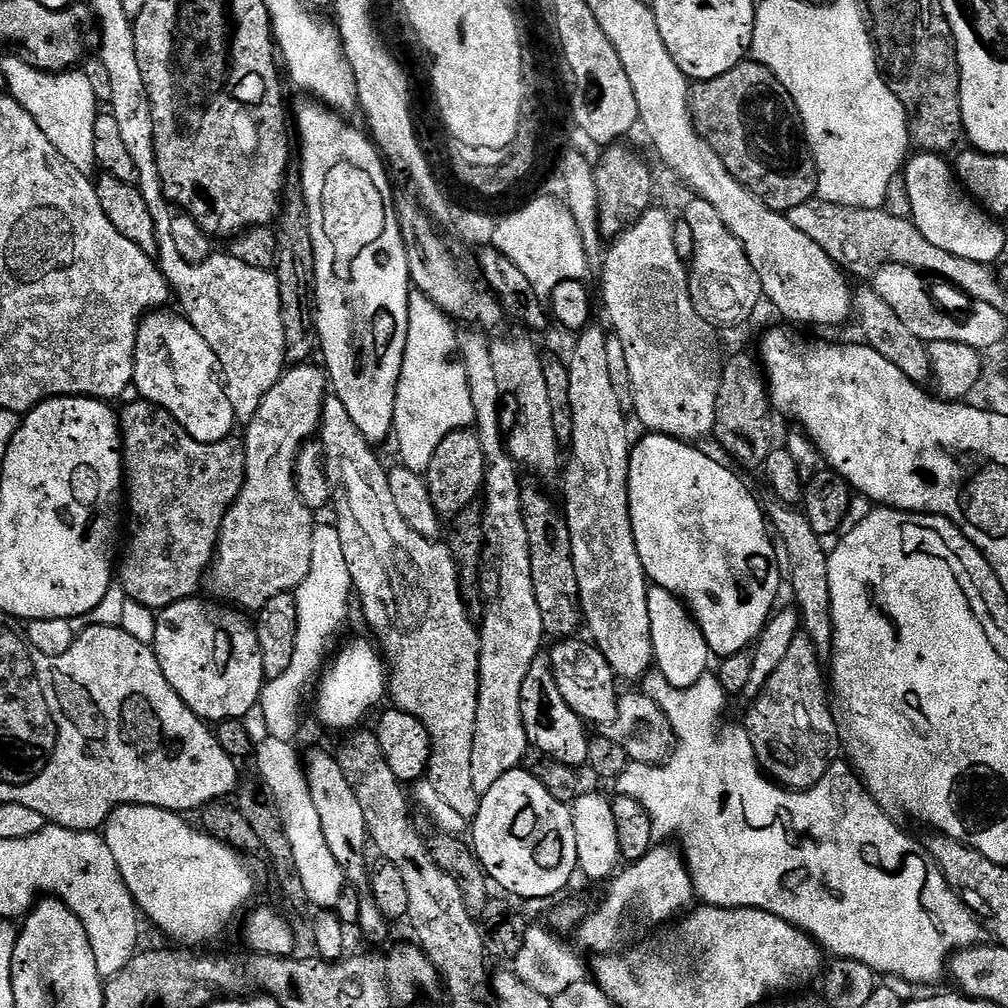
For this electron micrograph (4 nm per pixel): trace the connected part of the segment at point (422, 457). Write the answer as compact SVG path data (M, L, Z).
M415 290L409 292L406 354L402 362L400 381L396 387L392 426L394 441L396 440L397 446L400 447L399 463L411 472L427 473L430 458L434 458L434 450L438 450L438 442L442 442L446 434L457 432L459 428L468 428L474 420L464 362L458 358L458 330L454 327L456 326L452 317L446 315L429 296Z

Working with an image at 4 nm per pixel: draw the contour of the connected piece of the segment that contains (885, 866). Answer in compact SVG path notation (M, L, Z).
M655 670L649 671L648 675L644 677L642 681L643 691L648 693L649 698L654 702L658 702L658 706L662 706L662 710L666 714L666 718L670 718L672 723L672 732L676 735L676 742L672 749L672 755L664 761L663 764L634 764L629 763L628 769L622 773L622 775L614 781L614 788L617 793L621 796L629 796L634 798L638 802L642 802L642 810L646 810L650 814L650 822L652 823L652 831L654 833L655 839L660 842L668 842L671 836L676 836L680 832L680 840L684 843L684 848L682 847L682 855L688 865L688 873L692 876L692 887L694 889L695 895L697 897L701 896L701 901L704 904L713 904L715 908L753 908L754 910L766 910L770 914L774 914L778 918L782 918L786 922L790 922L795 926L795 928L801 928L807 936L812 937L817 944L820 945L821 949L829 957L839 958L842 960L857 960L862 962L866 966L870 966L877 974L883 974L884 972L888 976L901 976L904 980L909 980L912 984L932 984L935 980L945 979L946 969L948 967L948 961L952 958L952 953L960 951L962 948L970 948L973 944L979 944L982 940L982 925L979 920L977 920L976 915L973 914L968 908L964 906L962 901L960 901L959 896L957 896L955 890L950 887L946 882L946 878L942 874L942 870L937 868L935 864L931 863L927 855L922 854L916 848L912 848L912 844L908 840L904 840L904 836L900 832L896 832L896 828L892 824L888 824L889 817L885 815L882 810L880 803L873 798L871 794L868 793L868 789L864 787L857 771L852 767L851 763L847 759L837 758L834 763L830 766L830 770L826 770L826 774L821 778L821 780L816 783L812 788L807 790L789 790L775 782L773 782L767 775L762 774L762 769L760 763L756 761L756 755L754 754L754 746L750 742L748 737L747 727L740 726L740 728L728 728L724 732L724 744L720 744L720 715L724 712L724 699L726 699L726 693L724 687L720 684L719 675L709 674L698 678L698 682L694 682L694 686L689 688L675 688L670 686L670 682L666 682L666 678L661 672Z

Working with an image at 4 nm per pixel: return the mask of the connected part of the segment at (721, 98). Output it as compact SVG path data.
M745 59L744 63L734 66L734 70L726 70L726 74L697 83L691 89L690 103L692 121L696 123L700 135L716 151L718 158L722 158L726 170L730 170L735 180L749 188L767 208L786 214L794 206L802 206L802 202L817 195L816 160L808 149L808 141L804 139L804 125L800 122L792 95L769 68L757 64L755 59Z

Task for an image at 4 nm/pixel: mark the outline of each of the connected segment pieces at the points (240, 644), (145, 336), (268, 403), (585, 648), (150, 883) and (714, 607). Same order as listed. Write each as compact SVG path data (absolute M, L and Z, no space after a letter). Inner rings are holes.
M200 599L180 600L168 608L159 609L156 617L154 651L162 666L162 674L166 674L170 686L174 686L182 702L186 702L186 706L196 716L205 722L238 720L243 718L252 707L259 705L260 692L266 683L256 630L249 621L247 624L240 617L243 615L239 611L216 602L207 604Z
M156 310L140 321L138 338L136 339L136 365L132 379L135 391L143 399L165 408L182 427L198 442L213 444L219 440L229 439L233 435L232 427L238 424L234 410L230 406L230 398L226 398L226 390L220 370L220 363L210 350L210 345L189 320L183 315L171 316L168 310Z
M305 362L302 364L291 365L281 376L278 382L270 390L270 394L266 394L266 398L262 398L262 406L258 406L258 410L254 414L254 418L247 421L248 428L242 433L244 449L246 450L246 474L244 475L244 485L238 494L238 498L234 502L234 506L226 514L226 518L222 522L222 530L220 531L220 541L216 543L216 556L212 559L210 571L206 577L207 587L212 587L212 592L217 601L227 602L229 605L235 606L237 609L245 610L249 608L252 614L260 611L262 606L266 606L266 602L270 602L270 598L274 598L274 594L282 594L283 592L295 593L300 583L304 581L310 574L310 558L314 550L314 530L317 521L312 520L314 516L313 509L306 506L306 502L302 502L300 491L296 488L296 459L300 453L300 447L309 443L317 435L320 427L320 419L322 418L322 410L324 409L324 398L329 395L330 381L323 367L317 366L315 363Z
M569 638L551 645L554 682L558 682L558 691L562 693L562 698L566 698L566 706L570 706L570 710L574 710L581 720L589 725L607 726L614 722L618 711L618 677L596 645L580 639Z
M121 804L110 814L102 835L106 846L110 846L110 854L114 854L114 862L118 862L118 870L130 894L136 900L137 909L147 919L149 916L172 939L169 941L173 945L196 950L201 947L199 944L218 939L231 926L232 919L253 903L256 880L241 853L223 840L215 840L199 827L191 828L184 820L187 819L178 812L141 804Z
M644 434L644 437L637 444L635 441L628 458L628 505L630 506L630 518L634 530L634 542L638 546L638 558L642 558L642 566L649 581L655 587L670 590L670 594L683 600L685 608L692 613L693 620L706 638L709 653L713 657L723 658L745 651L749 645L760 639L760 632L767 626L774 609L777 607L776 595L780 592L782 560L778 555L777 545L770 535L770 524L766 519L766 512L762 504L760 508L759 502L752 497L751 490L726 465L719 464L714 457L707 456L706 453L699 452L696 448L699 447L682 440L675 440L672 436L659 434Z

